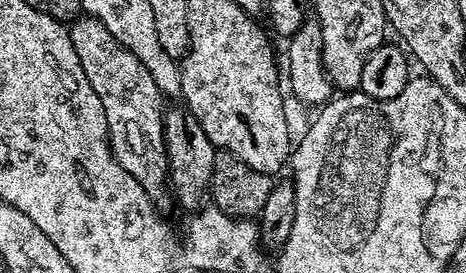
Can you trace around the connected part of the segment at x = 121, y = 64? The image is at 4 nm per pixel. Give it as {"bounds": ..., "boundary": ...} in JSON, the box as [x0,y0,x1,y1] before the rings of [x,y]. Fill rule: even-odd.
{"bounds":[68,16,169,199],"boundary":[[[81,16],[68,27],[79,64],[95,88],[95,96],[103,103],[109,129],[109,150],[113,159],[143,188],[150,198],[160,199],[169,182],[168,154],[165,147],[165,114],[161,110],[163,95],[151,73],[131,52],[121,46],[98,19]]]}

